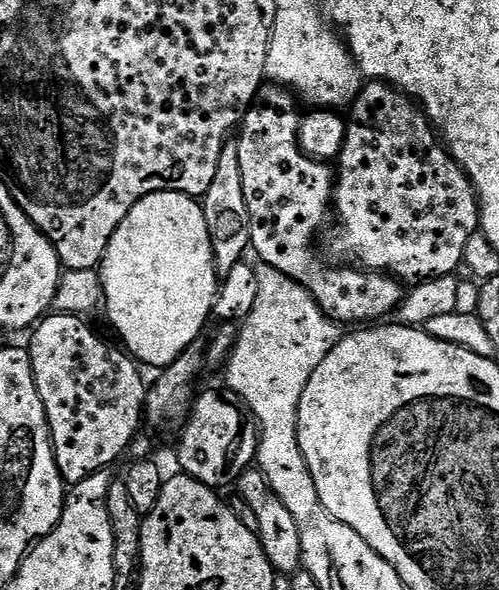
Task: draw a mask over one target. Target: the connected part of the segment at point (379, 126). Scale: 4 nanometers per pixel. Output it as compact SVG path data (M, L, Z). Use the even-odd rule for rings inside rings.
M371 80L364 85L354 102L351 103L346 120L345 144L337 159L339 170L337 166L337 173L333 178L333 214L334 217L340 218L340 222L339 231L336 232L335 239L331 242L331 254L335 257L332 259L343 264L354 264L356 267L372 272L382 272L399 280L404 280L403 278L426 280L440 278L446 274L455 274L463 266L463 253L465 252L465 244L469 244L469 236L477 233L481 226L479 199L475 196L475 187L472 186L461 167L456 164L454 158L447 153L446 146L437 137L436 131L427 121L426 114L417 105L415 99L407 97L402 90L396 90L394 86L386 82Z

